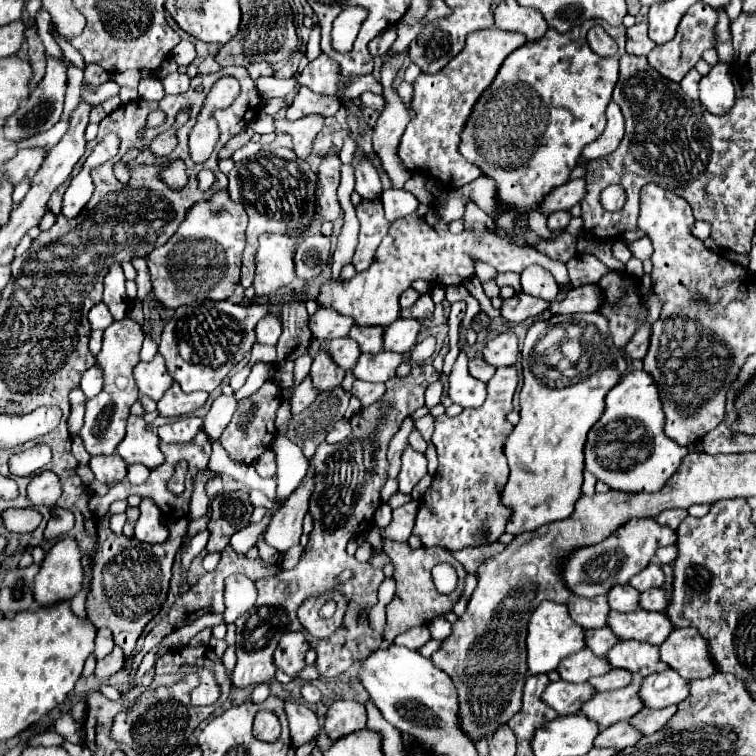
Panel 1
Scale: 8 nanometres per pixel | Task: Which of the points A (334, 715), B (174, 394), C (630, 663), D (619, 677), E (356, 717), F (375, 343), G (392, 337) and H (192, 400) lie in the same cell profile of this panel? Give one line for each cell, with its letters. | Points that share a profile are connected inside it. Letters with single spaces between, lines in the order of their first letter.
A E
B H
C
D
F
G

